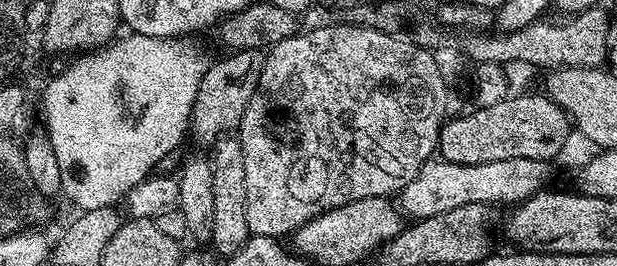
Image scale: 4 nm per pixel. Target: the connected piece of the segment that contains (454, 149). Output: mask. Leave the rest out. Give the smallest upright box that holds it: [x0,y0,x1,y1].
[438,92,570,165]

